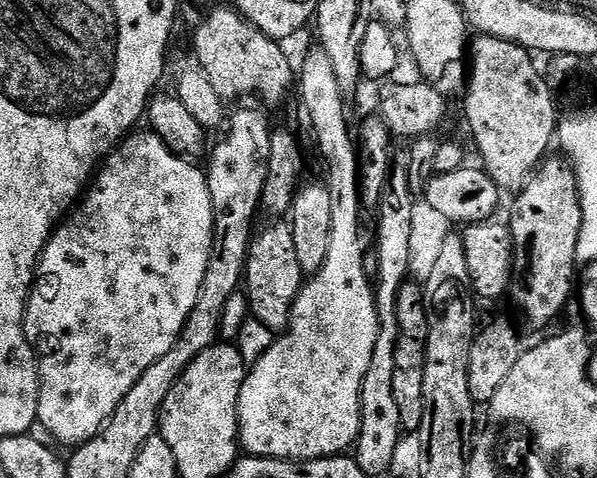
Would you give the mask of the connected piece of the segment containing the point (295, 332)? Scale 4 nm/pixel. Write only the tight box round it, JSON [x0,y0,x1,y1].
[237,48,379,458]

